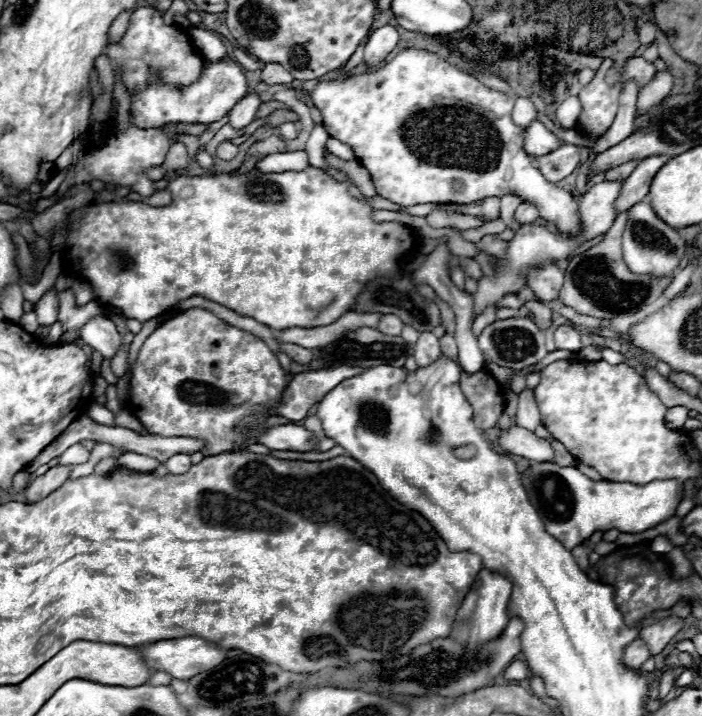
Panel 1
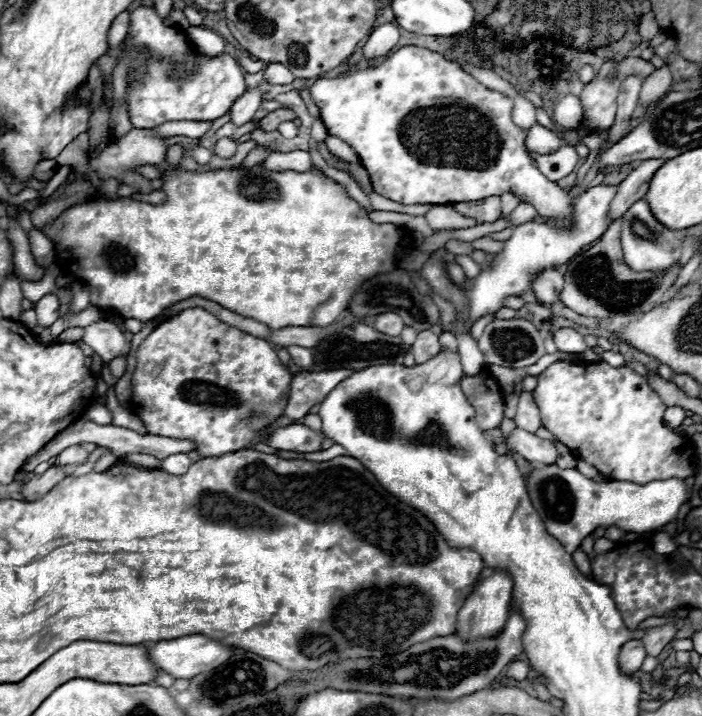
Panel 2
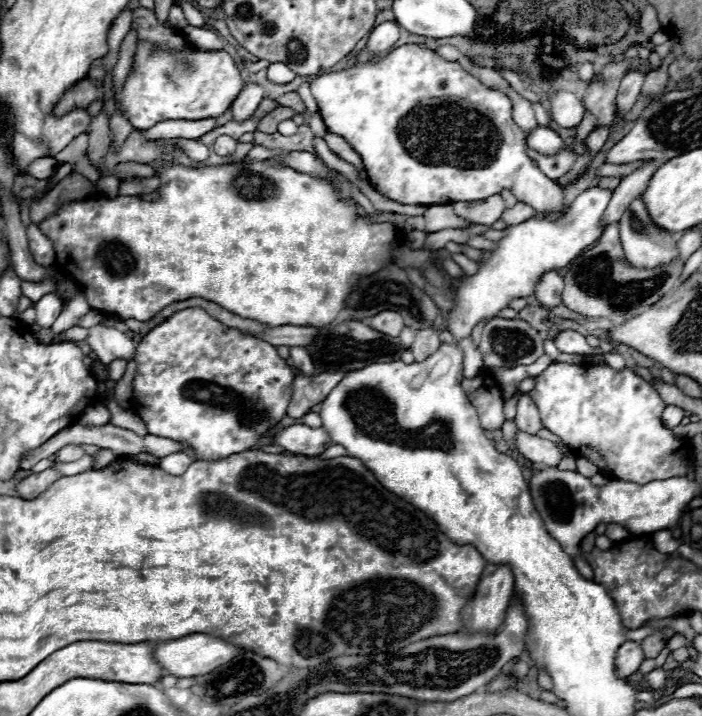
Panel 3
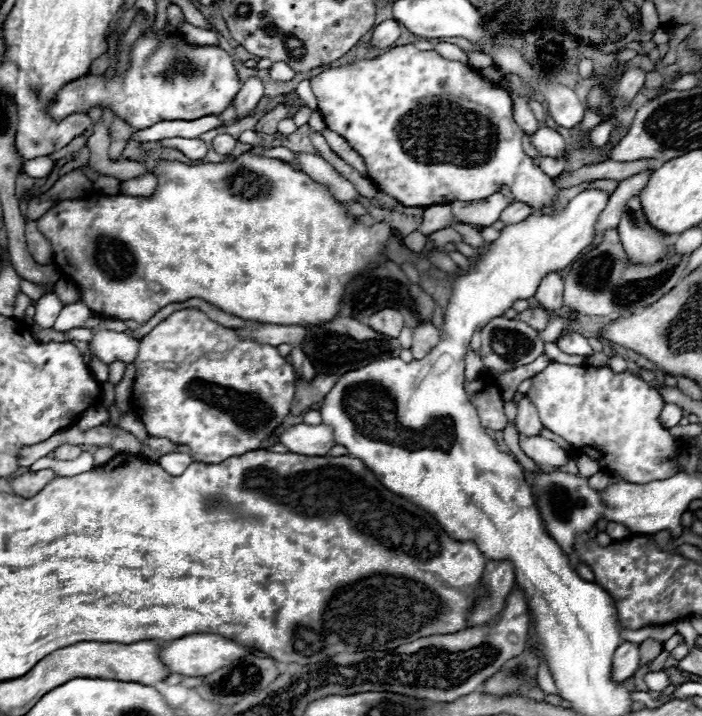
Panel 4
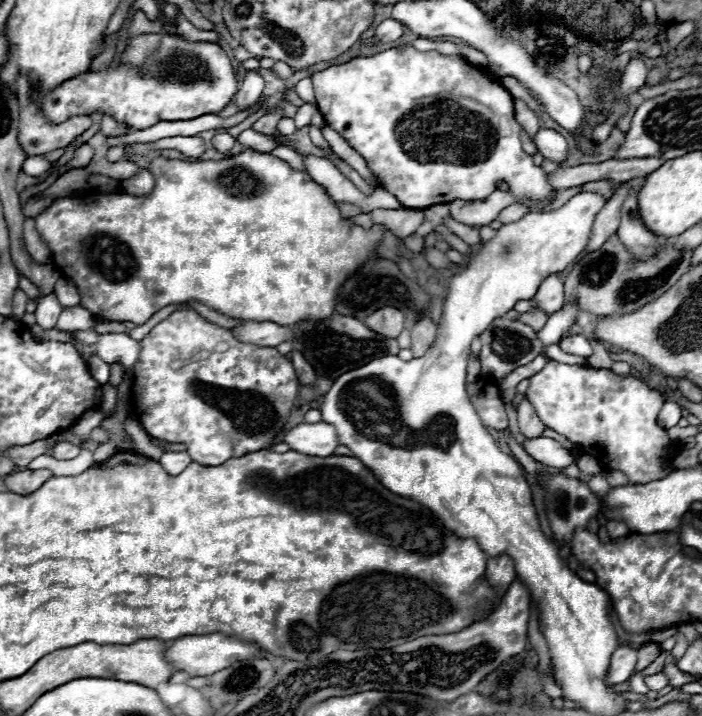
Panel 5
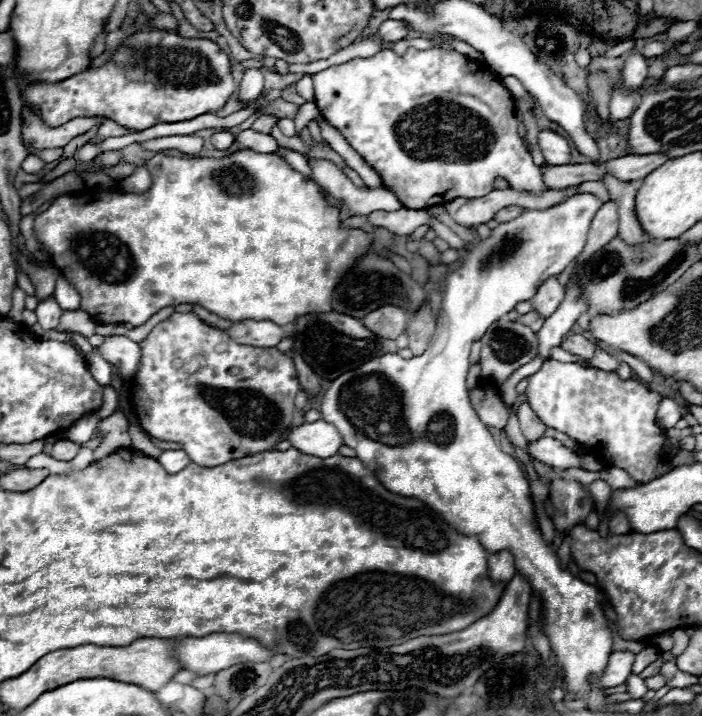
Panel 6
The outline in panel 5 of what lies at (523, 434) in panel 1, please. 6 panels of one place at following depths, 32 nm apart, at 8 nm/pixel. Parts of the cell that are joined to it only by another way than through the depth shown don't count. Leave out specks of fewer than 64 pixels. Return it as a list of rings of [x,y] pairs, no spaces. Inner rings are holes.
[[[526,438],[522,448],[540,464],[548,466],[548,468],[566,468],[572,462],[576,462],[576,458],[570,454],[570,450],[562,448],[556,440],[552,438]]]

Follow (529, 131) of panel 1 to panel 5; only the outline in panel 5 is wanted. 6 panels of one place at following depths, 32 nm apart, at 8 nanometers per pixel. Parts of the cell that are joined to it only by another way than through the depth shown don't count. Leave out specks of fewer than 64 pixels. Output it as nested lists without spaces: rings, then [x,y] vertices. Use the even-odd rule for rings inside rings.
[[[540,128],[538,134],[534,136],[534,144],[538,148],[538,152],[554,162],[564,162],[568,156],[568,146],[562,134],[558,134],[556,130],[550,128]]]

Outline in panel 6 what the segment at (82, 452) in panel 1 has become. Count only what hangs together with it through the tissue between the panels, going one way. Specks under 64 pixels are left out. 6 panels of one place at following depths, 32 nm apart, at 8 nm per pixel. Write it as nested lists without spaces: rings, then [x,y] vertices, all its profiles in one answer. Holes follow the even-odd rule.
[[[64,440],[64,442],[56,442],[50,450],[50,456],[56,458],[56,460],[72,460],[76,454],[78,454],[80,446],[70,442],[70,440]]]

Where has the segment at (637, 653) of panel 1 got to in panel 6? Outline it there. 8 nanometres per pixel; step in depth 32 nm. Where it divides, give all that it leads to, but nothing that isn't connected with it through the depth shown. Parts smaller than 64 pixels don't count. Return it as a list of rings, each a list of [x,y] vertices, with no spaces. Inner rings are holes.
[[[626,650],[612,652],[604,674],[602,674],[600,678],[596,678],[596,682],[598,682],[600,686],[604,686],[604,688],[612,688],[612,686],[624,684],[624,682],[628,680],[628,676],[632,674],[634,658],[636,658],[634,652],[626,652]]]

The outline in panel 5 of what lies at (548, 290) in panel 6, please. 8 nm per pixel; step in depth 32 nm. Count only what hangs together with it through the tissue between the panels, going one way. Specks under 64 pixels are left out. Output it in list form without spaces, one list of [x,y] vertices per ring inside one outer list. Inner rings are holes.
[[[550,274],[542,280],[536,296],[534,296],[536,308],[540,308],[546,314],[554,314],[564,304],[564,284],[556,274]]]

